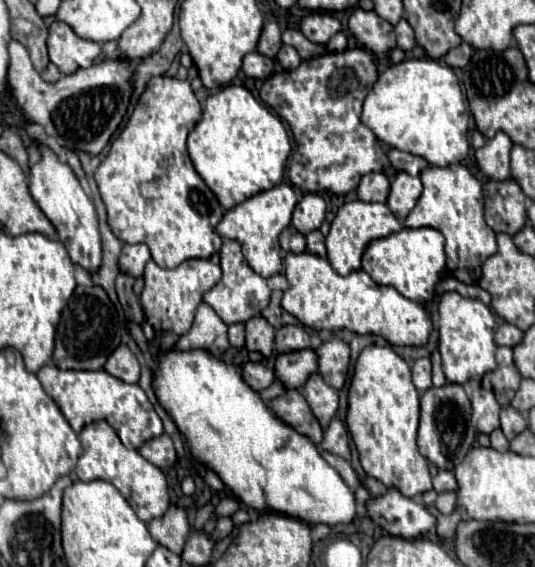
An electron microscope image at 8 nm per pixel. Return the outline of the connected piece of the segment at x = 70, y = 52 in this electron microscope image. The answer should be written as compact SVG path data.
M55 20L49 26L47 50L49 50L51 62L59 66L63 74L73 74L79 68L89 68L93 60L99 56L101 46L93 40L79 38L71 30L71 26Z

